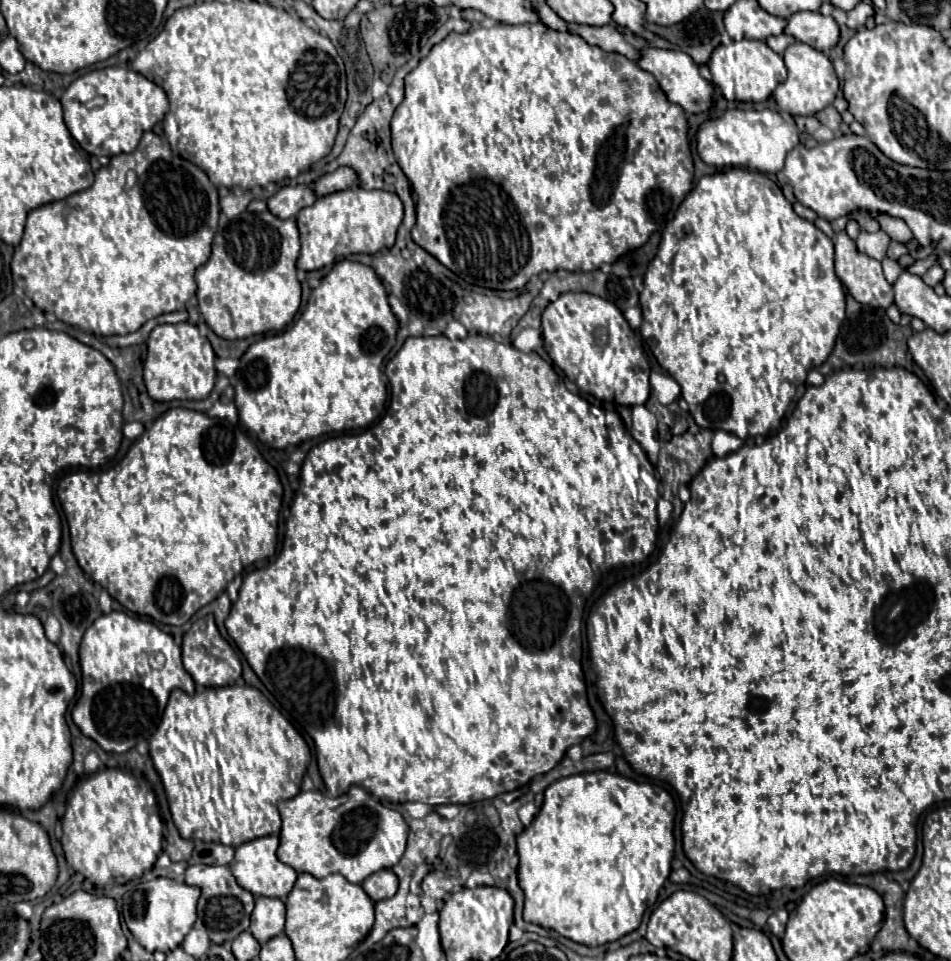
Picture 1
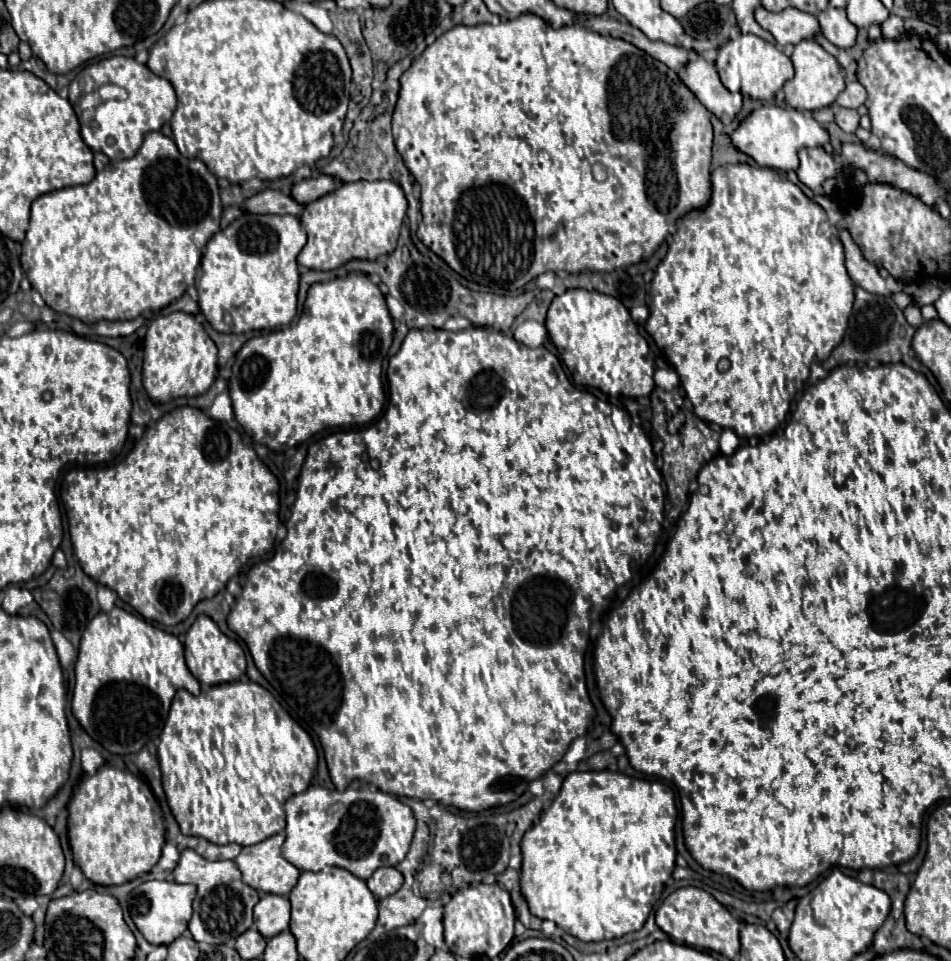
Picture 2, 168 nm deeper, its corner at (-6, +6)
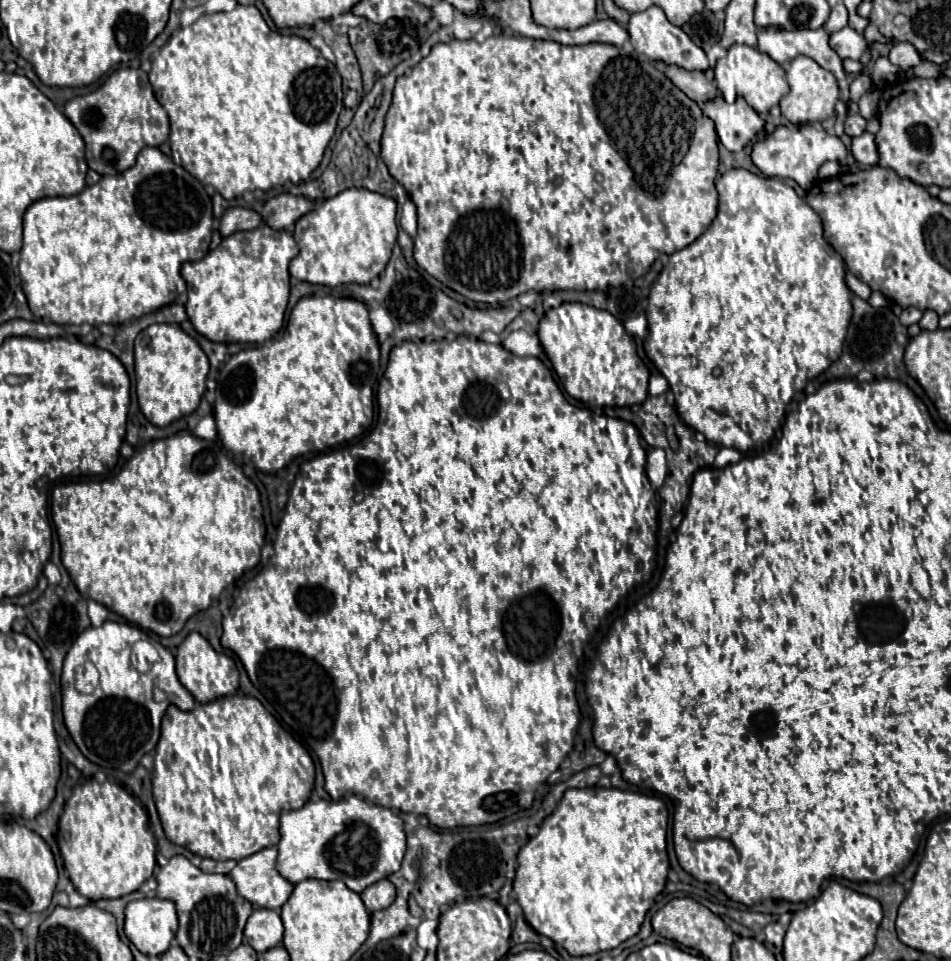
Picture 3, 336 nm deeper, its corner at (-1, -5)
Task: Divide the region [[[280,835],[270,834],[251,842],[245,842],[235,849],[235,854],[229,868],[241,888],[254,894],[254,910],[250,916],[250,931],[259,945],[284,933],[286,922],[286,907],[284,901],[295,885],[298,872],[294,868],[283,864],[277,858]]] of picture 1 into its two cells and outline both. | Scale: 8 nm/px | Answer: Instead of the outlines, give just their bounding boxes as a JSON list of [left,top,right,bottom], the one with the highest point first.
[[229,834,298,901],[250,896,286,945]]

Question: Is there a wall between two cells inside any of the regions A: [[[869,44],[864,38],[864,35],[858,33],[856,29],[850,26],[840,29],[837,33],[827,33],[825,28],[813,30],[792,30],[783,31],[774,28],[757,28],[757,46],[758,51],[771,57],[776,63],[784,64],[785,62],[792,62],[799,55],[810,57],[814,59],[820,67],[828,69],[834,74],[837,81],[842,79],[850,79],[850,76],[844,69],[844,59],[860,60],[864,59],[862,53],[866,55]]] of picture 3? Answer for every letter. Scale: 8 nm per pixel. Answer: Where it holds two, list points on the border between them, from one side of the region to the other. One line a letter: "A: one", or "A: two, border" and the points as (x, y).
A: two, border (831, 34), (828, 43), (842, 60)

